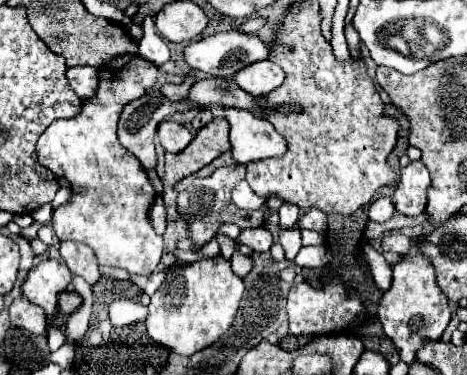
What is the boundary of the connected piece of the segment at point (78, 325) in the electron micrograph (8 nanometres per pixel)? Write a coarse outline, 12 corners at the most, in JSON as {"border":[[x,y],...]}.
{"border":[[76,279],[83,304],[69,316],[65,333],[76,342],[88,330],[94,297],[84,279]]}

